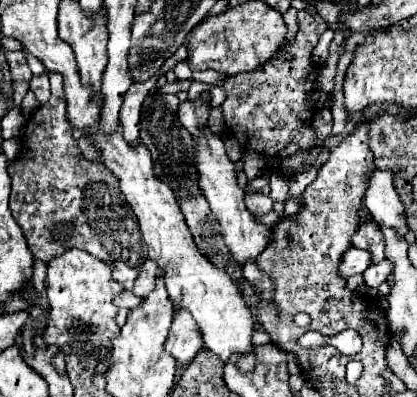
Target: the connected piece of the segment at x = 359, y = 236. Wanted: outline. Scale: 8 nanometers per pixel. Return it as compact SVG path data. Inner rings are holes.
M364 222L364 224L356 230L356 234L352 236L352 246L370 252L372 264L378 264L378 262L384 260L386 242L384 242L384 236L382 236L378 224L374 224L374 222Z

